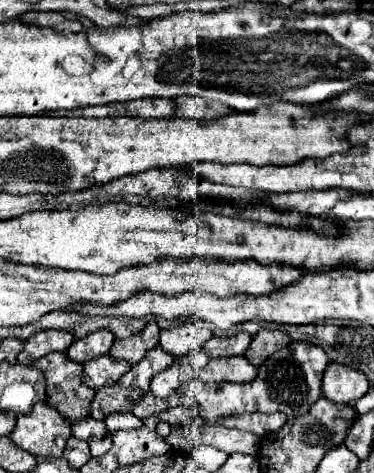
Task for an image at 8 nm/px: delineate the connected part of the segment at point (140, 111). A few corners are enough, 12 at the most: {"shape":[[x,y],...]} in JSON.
{"shape":[[142,98],[124,104],[86,106],[44,112],[48,116],[132,116],[170,118],[166,98]]}

